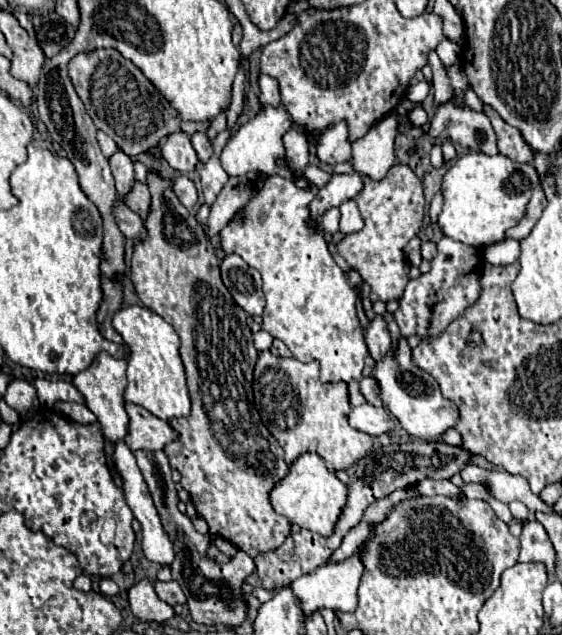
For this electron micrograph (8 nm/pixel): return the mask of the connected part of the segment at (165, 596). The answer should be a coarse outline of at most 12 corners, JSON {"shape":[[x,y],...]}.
{"shape":[[175,580],[153,582],[157,596],[175,606],[185,594]]}

